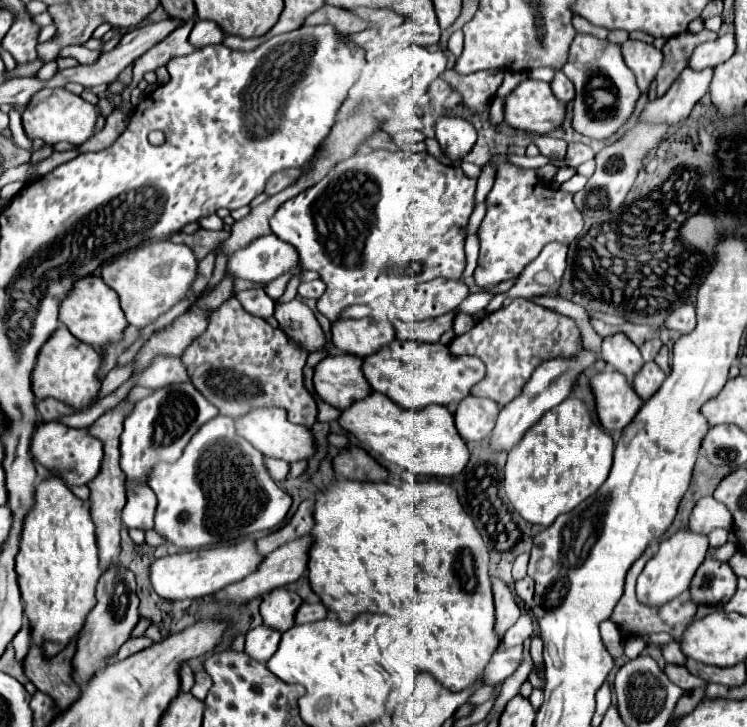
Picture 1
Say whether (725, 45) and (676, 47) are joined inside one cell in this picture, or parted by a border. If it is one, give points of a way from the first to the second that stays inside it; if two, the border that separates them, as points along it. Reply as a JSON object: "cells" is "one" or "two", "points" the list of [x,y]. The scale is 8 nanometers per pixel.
{"cells":"two","points":[[688,67],[695,48],[705,42],[716,40],[719,34]]}

